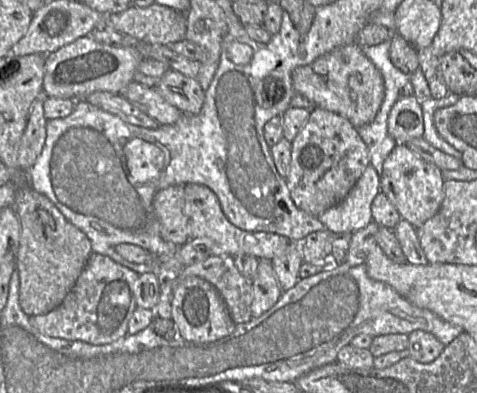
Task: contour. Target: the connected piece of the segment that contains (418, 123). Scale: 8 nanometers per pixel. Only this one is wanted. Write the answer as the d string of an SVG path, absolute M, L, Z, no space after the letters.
M414 95L400 96L388 115L388 132L396 144L406 145L410 140L422 138L424 132L421 102Z

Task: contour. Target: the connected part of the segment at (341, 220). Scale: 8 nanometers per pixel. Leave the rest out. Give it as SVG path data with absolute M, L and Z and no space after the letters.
M368 165L349 194L317 218L329 232L354 233L373 221L371 204L379 192L379 173Z

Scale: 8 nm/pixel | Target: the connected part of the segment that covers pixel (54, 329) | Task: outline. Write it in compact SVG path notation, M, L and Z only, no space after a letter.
M93 252L63 302L47 314L30 316L30 322L49 337L92 345L112 343L128 334L129 320L137 308L135 282L138 277L137 272L108 256Z

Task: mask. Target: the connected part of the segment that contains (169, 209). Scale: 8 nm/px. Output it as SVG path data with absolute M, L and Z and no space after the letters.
M172 185L158 191L153 199L153 210L165 241L178 247L191 238L185 214L184 185Z

